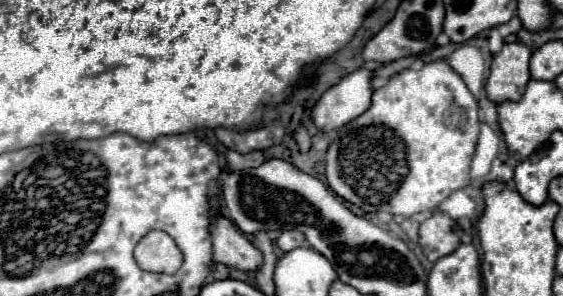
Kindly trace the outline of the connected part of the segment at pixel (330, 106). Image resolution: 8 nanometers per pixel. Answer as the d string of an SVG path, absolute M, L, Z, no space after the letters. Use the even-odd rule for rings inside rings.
M361 67L323 93L313 107L313 121L321 131L333 131L365 113L371 103L373 71Z

